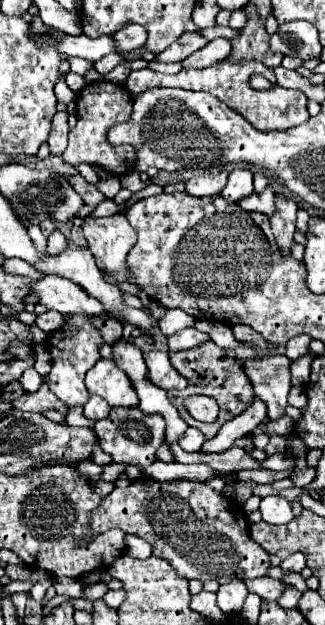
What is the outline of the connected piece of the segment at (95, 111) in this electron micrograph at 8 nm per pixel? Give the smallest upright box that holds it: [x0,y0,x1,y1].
[63,81,137,177]

